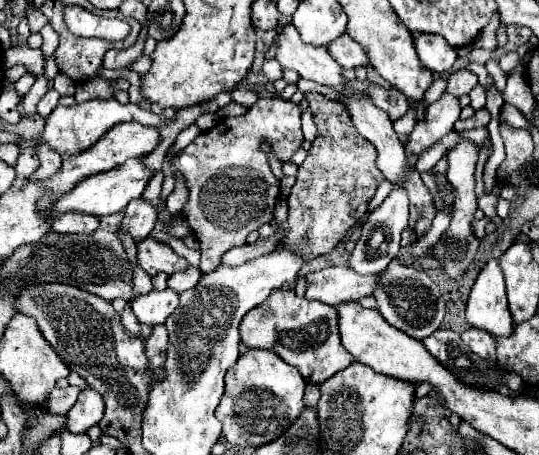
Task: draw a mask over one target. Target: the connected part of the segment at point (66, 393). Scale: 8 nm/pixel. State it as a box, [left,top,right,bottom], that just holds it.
[42,386,80,416]

